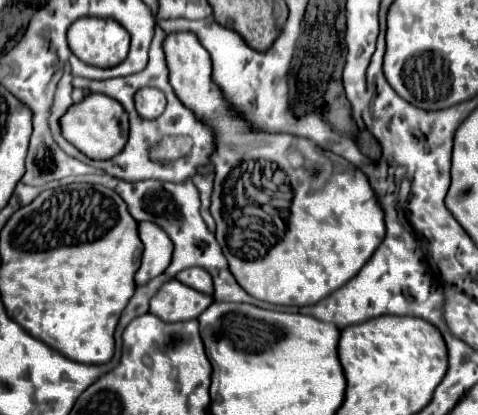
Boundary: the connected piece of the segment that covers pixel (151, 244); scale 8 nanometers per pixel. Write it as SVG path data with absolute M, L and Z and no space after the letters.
M140 222L138 232L144 244L144 252L142 264L136 272L136 286L144 286L148 280L160 276L168 268L172 258L172 240L152 222Z

